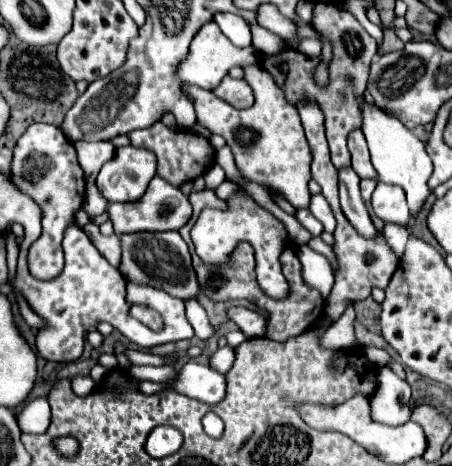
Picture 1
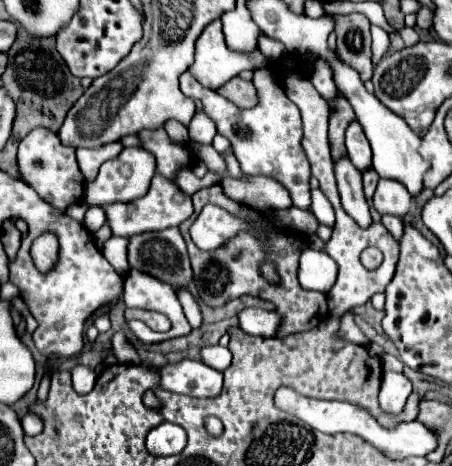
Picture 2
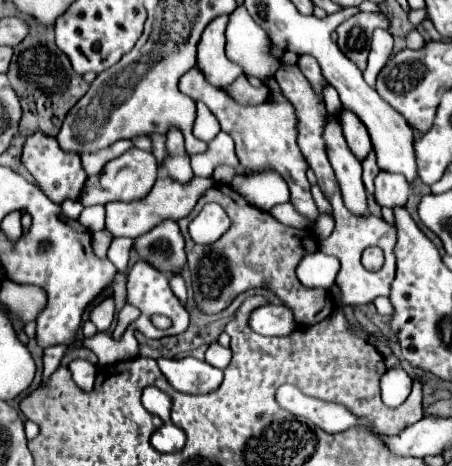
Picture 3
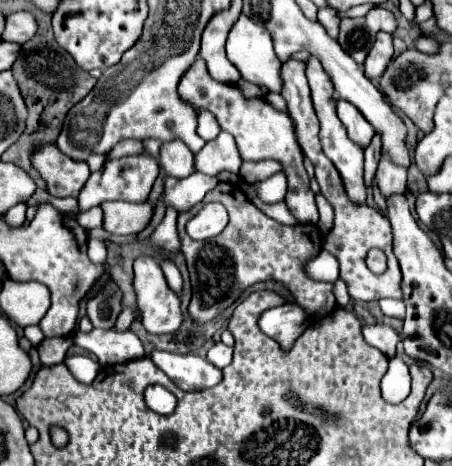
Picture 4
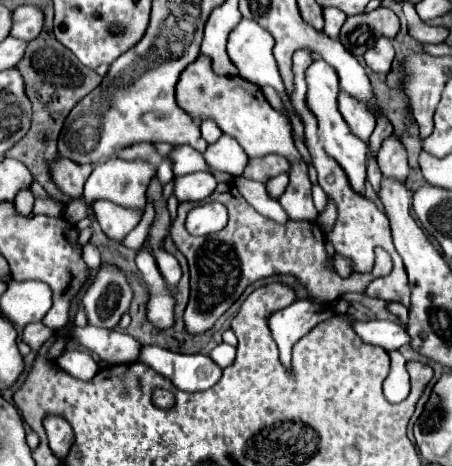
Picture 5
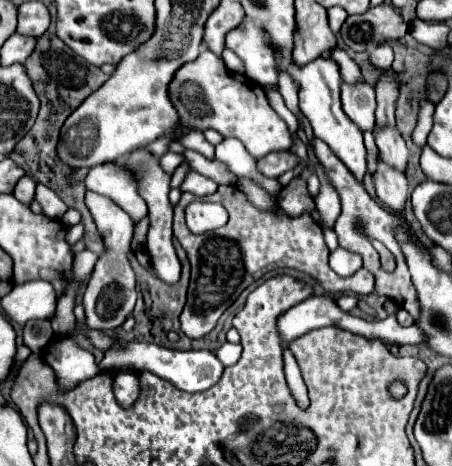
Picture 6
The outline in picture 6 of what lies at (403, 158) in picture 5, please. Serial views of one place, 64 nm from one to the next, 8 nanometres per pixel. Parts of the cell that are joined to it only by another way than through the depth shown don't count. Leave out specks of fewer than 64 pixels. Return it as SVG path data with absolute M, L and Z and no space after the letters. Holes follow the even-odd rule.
M376 124L374 138L376 138L376 146L380 150L382 160L404 172L406 162L408 162L408 148L406 148L406 142L404 142L402 134L398 132L398 128Z

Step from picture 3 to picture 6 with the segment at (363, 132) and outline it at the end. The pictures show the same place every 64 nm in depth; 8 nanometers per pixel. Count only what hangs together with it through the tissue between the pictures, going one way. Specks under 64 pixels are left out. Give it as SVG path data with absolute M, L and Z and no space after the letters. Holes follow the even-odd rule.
M342 84L342 108L360 130L374 128L374 88L364 84Z

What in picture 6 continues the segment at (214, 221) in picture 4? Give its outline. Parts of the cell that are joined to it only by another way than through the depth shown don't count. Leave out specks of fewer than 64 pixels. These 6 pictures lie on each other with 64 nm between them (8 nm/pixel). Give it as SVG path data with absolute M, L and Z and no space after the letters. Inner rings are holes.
M194 200L186 208L186 224L190 232L204 234L210 230L216 230L228 222L228 212L222 204L216 202L202 202Z

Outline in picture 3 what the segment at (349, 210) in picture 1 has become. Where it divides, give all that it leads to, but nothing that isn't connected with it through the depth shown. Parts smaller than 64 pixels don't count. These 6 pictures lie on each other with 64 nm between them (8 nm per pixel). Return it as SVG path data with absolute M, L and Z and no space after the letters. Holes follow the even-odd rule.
M334 114L326 116L326 126L322 132L322 138L326 142L328 160L336 172L344 204L354 214L368 212L366 208L366 190L362 184L362 162L352 156L352 150L348 148L348 142L344 140L342 126Z

